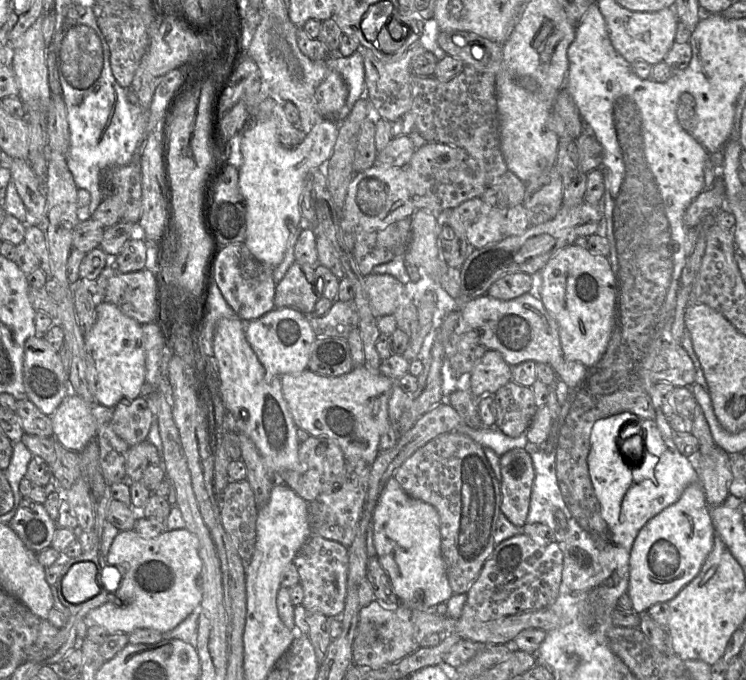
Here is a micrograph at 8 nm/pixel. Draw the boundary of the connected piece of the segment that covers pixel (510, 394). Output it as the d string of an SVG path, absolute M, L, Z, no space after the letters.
M511 380L502 386L494 396L496 402L495 425L510 437L519 437L526 432L538 409L532 387L524 386Z

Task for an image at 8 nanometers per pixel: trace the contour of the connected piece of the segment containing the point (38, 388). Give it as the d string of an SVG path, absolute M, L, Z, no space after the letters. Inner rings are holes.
M34 335L24 345L23 384L27 398L44 414L51 416L71 391L71 384L61 362L59 352L55 351L42 337Z

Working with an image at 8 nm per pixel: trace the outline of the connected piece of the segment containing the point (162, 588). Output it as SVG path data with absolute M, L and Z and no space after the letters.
M186 528L164 531L148 539L142 538L133 530L120 531L106 556L107 565L117 568L121 574L119 586L113 593L120 600L120 605L108 601L91 610L86 616L86 621L105 628L109 635L116 633L129 635L136 629L153 629L162 634L171 631L195 609L198 609L202 601L200 588L202 560L198 549L198 538Z

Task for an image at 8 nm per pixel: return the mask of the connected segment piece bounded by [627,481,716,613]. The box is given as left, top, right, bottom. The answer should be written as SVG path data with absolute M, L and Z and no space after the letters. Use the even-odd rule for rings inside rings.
M701 482L690 484L674 504L650 519L639 531L630 556L630 578L627 594L637 613L647 612L658 602L669 602L700 572L714 546L716 530Z

